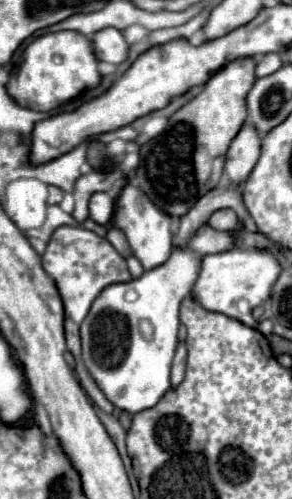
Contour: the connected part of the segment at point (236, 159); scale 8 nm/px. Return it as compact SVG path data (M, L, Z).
M243 123L241 131L237 133L237 137L233 139L227 151L225 179L241 185L249 177L253 165L257 163L259 153L261 153L259 131L251 123Z

